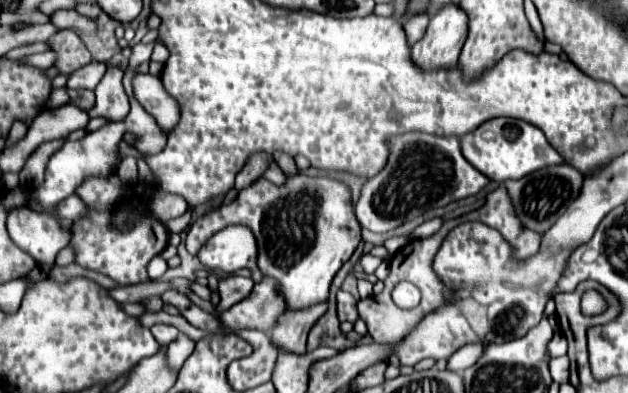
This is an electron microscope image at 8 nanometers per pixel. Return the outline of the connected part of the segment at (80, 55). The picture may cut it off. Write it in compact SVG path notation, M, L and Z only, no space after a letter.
M60 29L48 39L48 45L56 53L54 67L60 71L60 75L70 75L78 67L92 61L92 55L84 49L82 39L72 29Z

